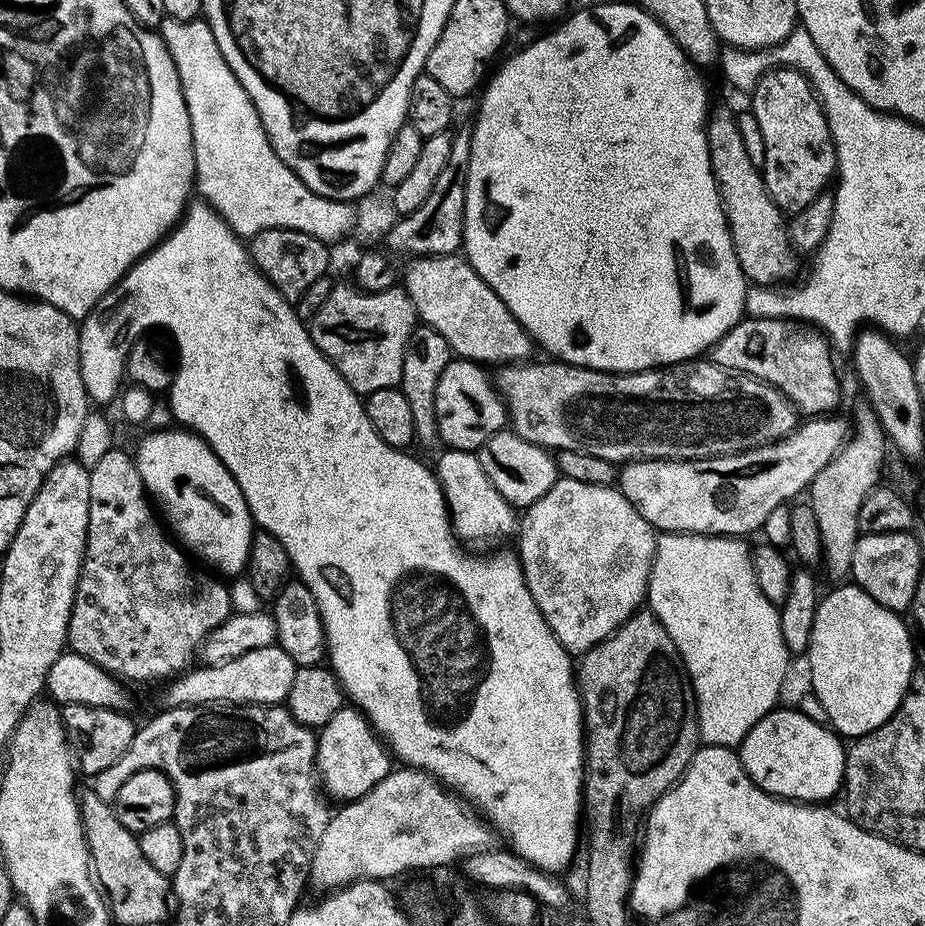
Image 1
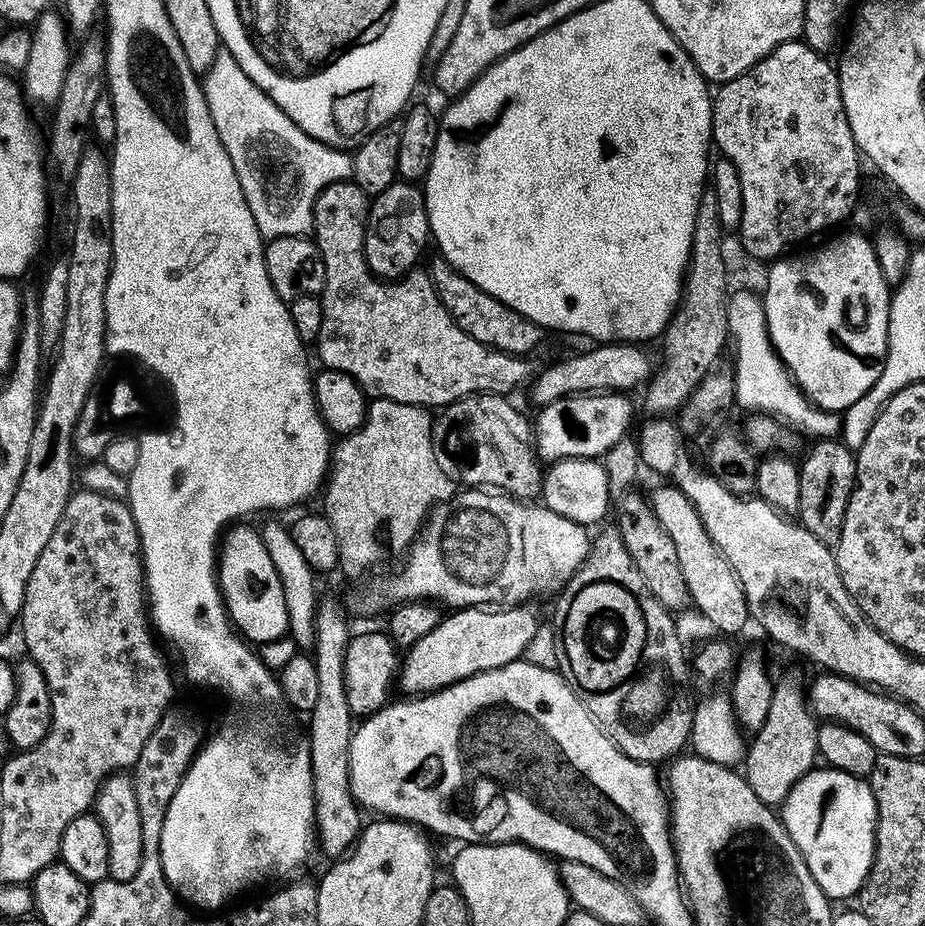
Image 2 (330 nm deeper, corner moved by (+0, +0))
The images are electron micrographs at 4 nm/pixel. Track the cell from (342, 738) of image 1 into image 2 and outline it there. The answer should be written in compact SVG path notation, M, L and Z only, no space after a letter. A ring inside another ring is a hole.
M484 606L461 608L453 611L452 616L445 615L426 638L418 638L413 648L407 649L398 673L398 688L404 694L427 694L437 692L459 680L465 680L475 672L485 672L498 666L506 666L510 662L521 659L528 648L528 643L536 636L536 612L532 606L504 606L499 610L489 610Z

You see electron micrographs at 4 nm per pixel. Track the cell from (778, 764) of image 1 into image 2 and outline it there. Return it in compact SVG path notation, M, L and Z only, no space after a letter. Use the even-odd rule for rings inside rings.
M831 766L813 767L811 772L806 773L805 776L792 787L790 794L784 799L782 805L782 819L784 821L784 828L790 834L794 846L798 846L798 850L802 854L802 858L806 862L806 866L814 878L814 882L818 882L820 889L828 895L829 901L837 902L836 900L848 900L851 896L853 899L853 897L859 893L860 887L866 882L866 878L872 869L874 854L876 853L876 803L874 802L871 783L869 783L867 779L852 776L849 772L843 772Z

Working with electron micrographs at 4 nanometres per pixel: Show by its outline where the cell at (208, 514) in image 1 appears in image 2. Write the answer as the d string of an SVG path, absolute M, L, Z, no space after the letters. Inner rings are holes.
M244 522L229 527L222 537L219 552L220 580L218 579L218 587L224 594L224 607L228 609L235 631L245 641L256 646L283 639L288 632L286 598L282 594L282 582L278 578L278 570L274 570L274 562L270 562L270 554L266 554L266 546L262 542L259 531L255 527L247 528Z

